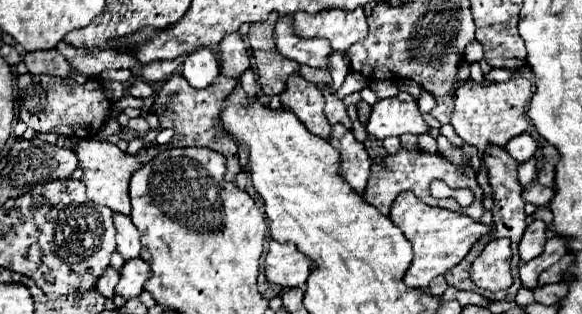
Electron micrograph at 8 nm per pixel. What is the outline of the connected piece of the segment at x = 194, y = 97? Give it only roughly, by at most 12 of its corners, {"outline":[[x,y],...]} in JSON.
{"outline":[[174,73],[152,111],[174,129],[168,147],[208,147],[228,159],[226,179],[242,171],[238,147],[220,129],[234,79],[190,87]]}

